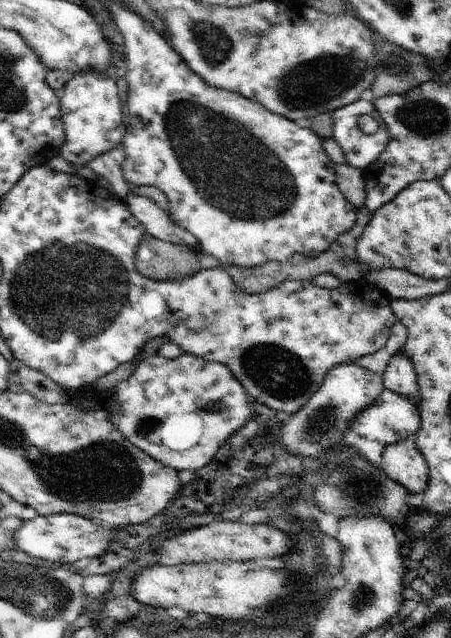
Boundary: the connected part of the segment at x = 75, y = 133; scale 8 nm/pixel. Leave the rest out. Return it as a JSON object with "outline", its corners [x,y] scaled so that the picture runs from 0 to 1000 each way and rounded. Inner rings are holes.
{"outline":[[[169,116],[137,138],[133,171],[142,194],[144,223],[133,241],[166,262],[193,259],[208,248],[255,235],[271,226],[279,199],[273,196],[266,141],[259,130],[237,118]]]}

